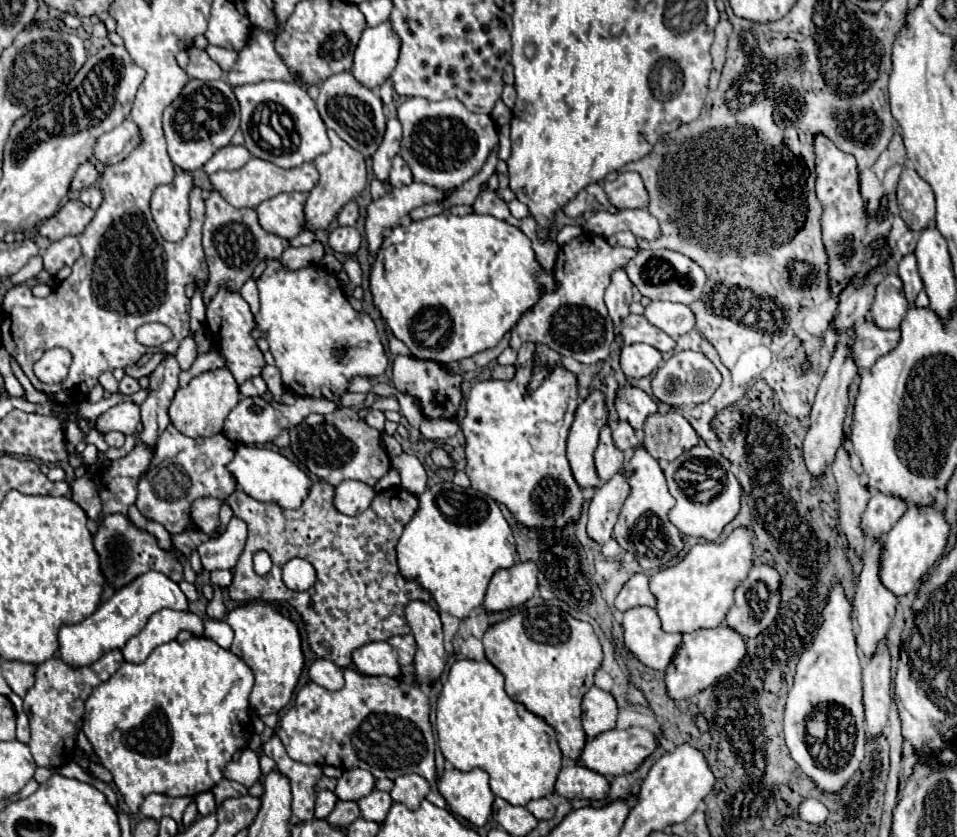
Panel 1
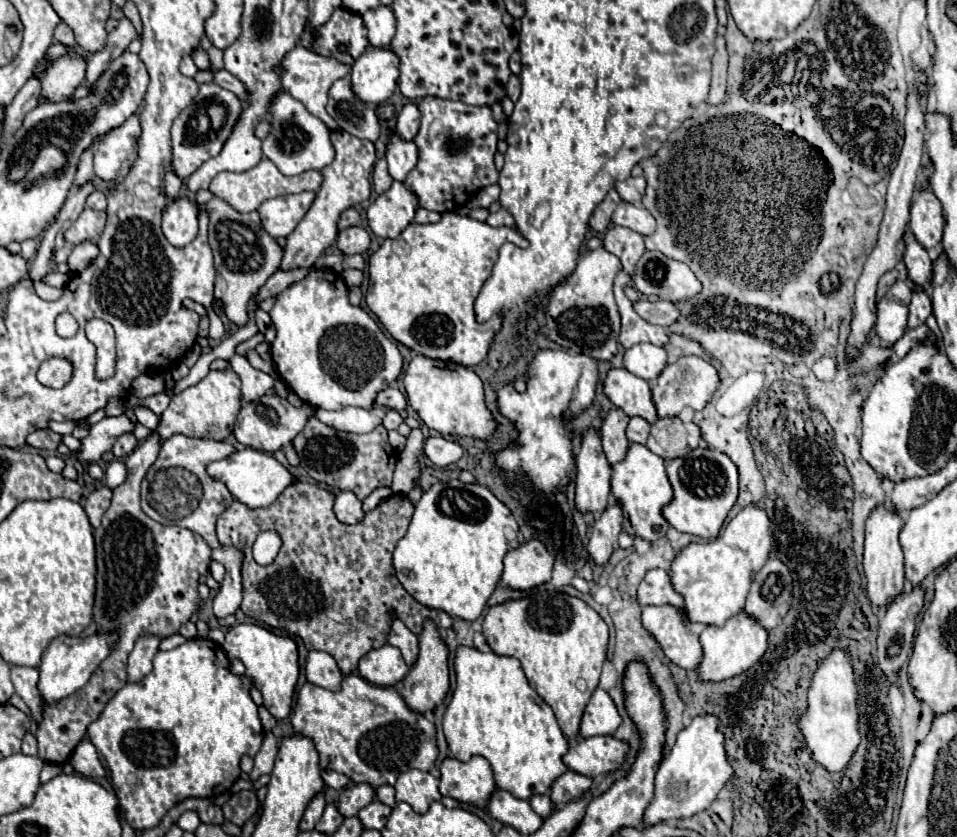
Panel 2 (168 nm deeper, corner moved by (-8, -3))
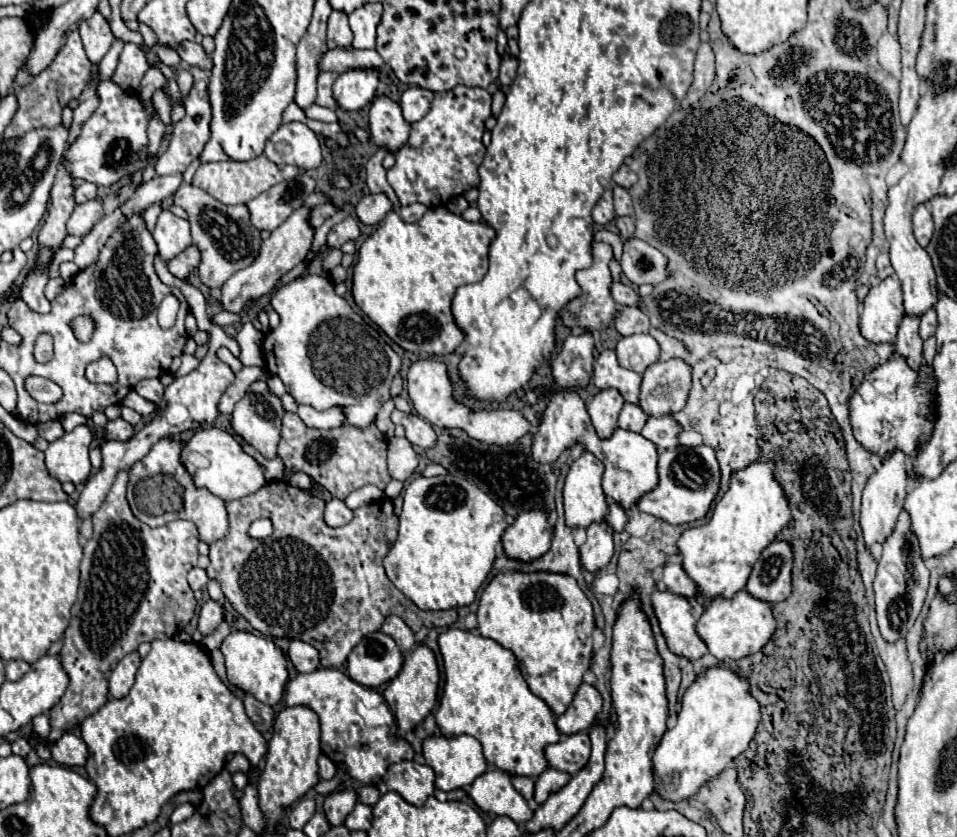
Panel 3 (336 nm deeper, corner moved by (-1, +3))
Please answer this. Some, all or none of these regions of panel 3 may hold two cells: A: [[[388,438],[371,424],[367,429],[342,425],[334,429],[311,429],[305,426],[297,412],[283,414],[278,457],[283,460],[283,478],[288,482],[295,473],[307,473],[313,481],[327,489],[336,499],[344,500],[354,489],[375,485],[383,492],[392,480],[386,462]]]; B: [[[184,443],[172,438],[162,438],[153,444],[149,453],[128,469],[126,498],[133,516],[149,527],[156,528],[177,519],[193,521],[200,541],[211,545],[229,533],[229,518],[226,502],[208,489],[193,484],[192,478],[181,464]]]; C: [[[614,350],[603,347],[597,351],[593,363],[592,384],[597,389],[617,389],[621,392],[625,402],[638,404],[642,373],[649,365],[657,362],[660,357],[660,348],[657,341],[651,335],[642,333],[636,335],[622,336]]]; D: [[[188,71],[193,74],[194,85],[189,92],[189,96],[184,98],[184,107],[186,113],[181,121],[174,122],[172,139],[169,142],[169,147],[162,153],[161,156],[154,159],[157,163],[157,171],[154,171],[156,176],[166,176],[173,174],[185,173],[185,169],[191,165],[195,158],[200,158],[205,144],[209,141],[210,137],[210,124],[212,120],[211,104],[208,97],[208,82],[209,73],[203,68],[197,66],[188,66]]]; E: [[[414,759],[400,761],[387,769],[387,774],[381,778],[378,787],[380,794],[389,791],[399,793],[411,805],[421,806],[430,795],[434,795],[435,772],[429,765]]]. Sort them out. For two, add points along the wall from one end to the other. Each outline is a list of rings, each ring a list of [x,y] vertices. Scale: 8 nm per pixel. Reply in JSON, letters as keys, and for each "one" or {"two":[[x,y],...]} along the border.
{"A":"one","B":"one","C":{"two":[[614,350],[615,356],[622,366],[641,374]]},"D":"one","E":"one"}

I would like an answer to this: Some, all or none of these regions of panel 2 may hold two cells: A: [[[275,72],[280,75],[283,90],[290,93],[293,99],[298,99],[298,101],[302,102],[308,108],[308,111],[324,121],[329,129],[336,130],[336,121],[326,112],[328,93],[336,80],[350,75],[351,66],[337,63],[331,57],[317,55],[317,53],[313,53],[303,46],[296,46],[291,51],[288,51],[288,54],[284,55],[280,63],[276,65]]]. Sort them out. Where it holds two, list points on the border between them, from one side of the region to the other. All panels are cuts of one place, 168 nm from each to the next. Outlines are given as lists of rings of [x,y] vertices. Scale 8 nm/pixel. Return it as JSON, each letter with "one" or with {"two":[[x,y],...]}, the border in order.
{"A":"one"}

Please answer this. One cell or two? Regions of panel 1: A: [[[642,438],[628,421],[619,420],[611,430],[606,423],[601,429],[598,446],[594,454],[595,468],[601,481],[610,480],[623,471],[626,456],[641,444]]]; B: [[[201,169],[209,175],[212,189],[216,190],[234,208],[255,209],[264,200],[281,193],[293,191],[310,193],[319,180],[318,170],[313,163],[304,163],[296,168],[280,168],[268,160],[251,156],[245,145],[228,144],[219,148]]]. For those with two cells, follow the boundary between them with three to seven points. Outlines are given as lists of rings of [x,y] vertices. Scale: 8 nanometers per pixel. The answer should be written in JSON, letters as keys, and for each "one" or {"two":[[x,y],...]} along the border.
{"A":{"two":[[612,430],[611,435],[614,444],[626,455]]},"B":{"two":[[252,157],[237,169],[214,171],[209,175]]}}

